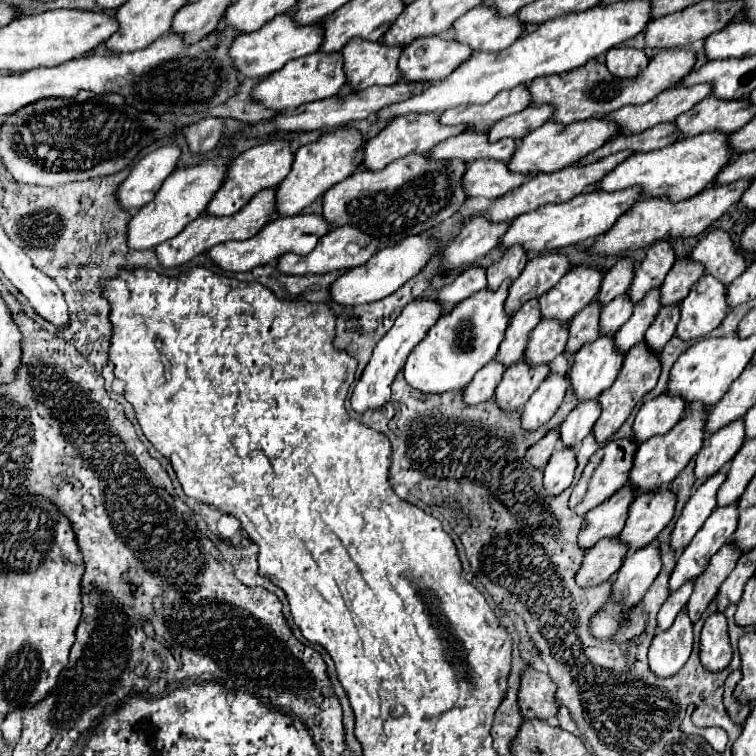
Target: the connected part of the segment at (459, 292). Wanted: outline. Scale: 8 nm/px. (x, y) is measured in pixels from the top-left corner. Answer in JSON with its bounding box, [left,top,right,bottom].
[438,266,486,312]

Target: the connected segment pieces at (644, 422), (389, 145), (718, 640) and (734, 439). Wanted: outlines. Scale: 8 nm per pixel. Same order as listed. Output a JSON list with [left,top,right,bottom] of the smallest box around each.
[[634,392,686,442],[364,114,468,170],[700,612,732,672],[696,418,746,482]]

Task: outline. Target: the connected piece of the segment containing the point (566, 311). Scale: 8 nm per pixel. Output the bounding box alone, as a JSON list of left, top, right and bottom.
[540,266,602,322]

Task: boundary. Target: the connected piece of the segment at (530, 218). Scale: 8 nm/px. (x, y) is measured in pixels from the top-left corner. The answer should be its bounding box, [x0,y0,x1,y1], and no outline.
[500,186,644,252]

